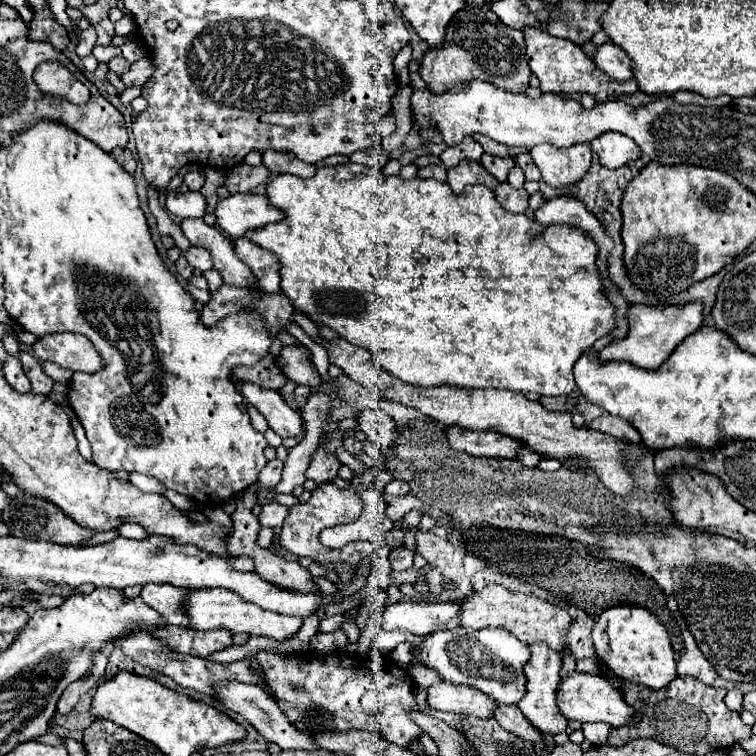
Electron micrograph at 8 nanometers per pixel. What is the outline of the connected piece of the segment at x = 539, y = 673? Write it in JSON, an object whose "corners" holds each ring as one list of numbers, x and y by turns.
{"corners":[[531,644,531,660,525,664,525,676,527,676,527,694,523,696,523,700,517,704,521,708,521,712,525,714,525,718,541,732,541,734,561,734,567,728,567,718,561,716,559,708,557,708,557,684,561,680,559,670,561,670,561,656,559,652,551,652,551,648,547,648,547,644]]}

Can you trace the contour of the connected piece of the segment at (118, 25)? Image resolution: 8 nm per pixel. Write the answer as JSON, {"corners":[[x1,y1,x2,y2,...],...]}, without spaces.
{"corners":[[129,15,114,23,115,33,120,36,127,36,135,30,135,22]]}

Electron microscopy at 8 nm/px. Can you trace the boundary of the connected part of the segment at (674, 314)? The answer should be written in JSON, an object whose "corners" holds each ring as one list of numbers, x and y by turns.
{"corners":[[689,302,683,306,649,306,649,304,635,304,629,310,629,336,621,342,611,342,607,348,599,352,601,360,625,360,639,368,655,370,659,368,681,344,689,334,693,334,697,328,703,326,703,304,701,302]]}

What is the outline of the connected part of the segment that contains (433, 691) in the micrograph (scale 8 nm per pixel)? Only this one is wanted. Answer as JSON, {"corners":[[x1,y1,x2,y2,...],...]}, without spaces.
{"corners":[[441,680,427,690,427,704,441,712,457,712,457,714,473,714,473,716,491,716,491,708,495,708,495,700,483,696,483,692,465,686]]}

